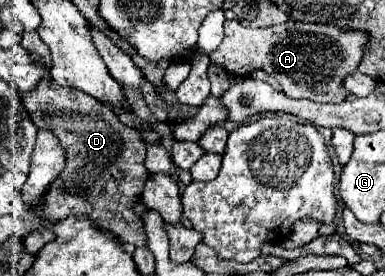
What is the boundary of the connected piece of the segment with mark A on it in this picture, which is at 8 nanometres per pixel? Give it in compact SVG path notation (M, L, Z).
M225 20L225 38L209 58L215 64L223 64L231 74L243 78L249 76L253 68L263 68L281 84L289 98L337 104L349 96L343 88L343 78L359 68L367 42L369 36L365 30L341 30L333 24L287 20L285 24L269 28L247 28L237 20Z

